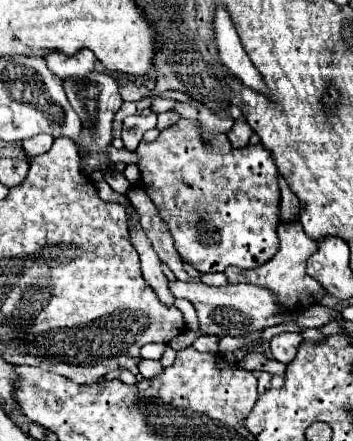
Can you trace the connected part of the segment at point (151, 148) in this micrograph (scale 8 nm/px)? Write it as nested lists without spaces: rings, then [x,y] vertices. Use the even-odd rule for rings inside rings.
[[[179,120],[177,124],[173,124],[171,128],[163,130],[155,142],[141,142],[139,148],[135,150],[137,156],[139,156],[139,172],[141,172],[141,178],[139,178],[139,186],[147,192],[147,196],[153,200],[155,208],[159,210],[159,216],[163,218],[163,222],[169,226],[169,232],[175,240],[175,250],[179,252],[181,260],[183,262],[189,262],[191,266],[195,266],[199,272],[223,272],[227,266],[237,266],[237,268],[257,268],[261,264],[265,264],[277,250],[279,250],[279,240],[277,240],[277,224],[279,224],[279,202],[281,202],[281,196],[279,196],[279,170],[275,166],[275,160],[271,156],[269,150],[265,150],[261,144],[257,146],[245,146],[245,148],[233,148],[229,138],[225,134],[217,134],[213,136],[209,142],[203,142],[203,130],[199,128],[197,122],[193,120]]]

